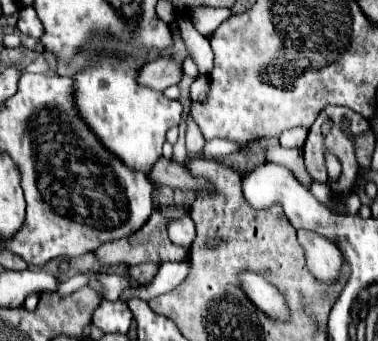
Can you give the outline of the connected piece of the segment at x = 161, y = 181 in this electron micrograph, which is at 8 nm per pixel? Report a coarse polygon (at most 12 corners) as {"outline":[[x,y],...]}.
{"outline":[[160,157],[148,173],[156,187],[198,191],[204,183],[192,179],[186,167]]}

